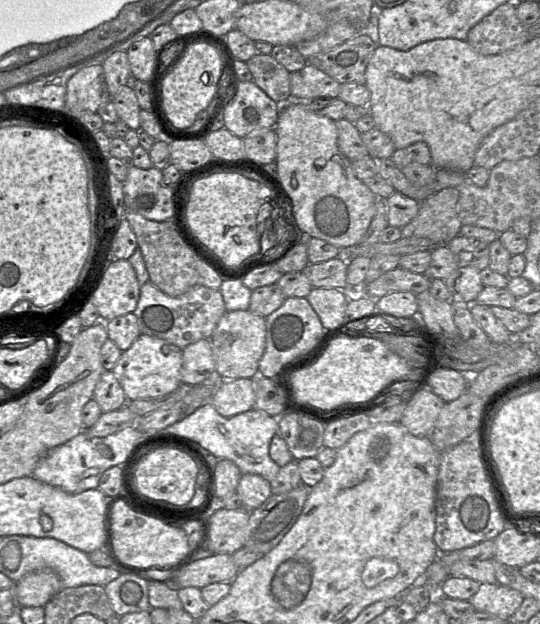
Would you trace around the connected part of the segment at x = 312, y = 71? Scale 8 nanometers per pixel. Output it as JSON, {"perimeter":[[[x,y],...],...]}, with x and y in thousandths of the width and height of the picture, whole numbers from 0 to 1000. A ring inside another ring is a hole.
{"perimeter":[[[576,103],[537,117],[539,159],[574,162],[628,155],[631,135]]]}

